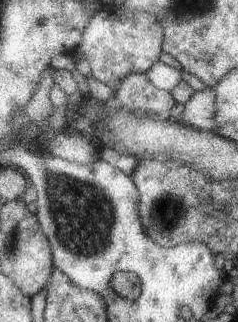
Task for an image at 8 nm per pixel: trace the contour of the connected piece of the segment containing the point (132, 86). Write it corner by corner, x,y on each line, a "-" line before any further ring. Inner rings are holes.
138,73
122,79
116,88
118,100
123,108
138,113
169,113
178,105
170,91
156,87
146,73

